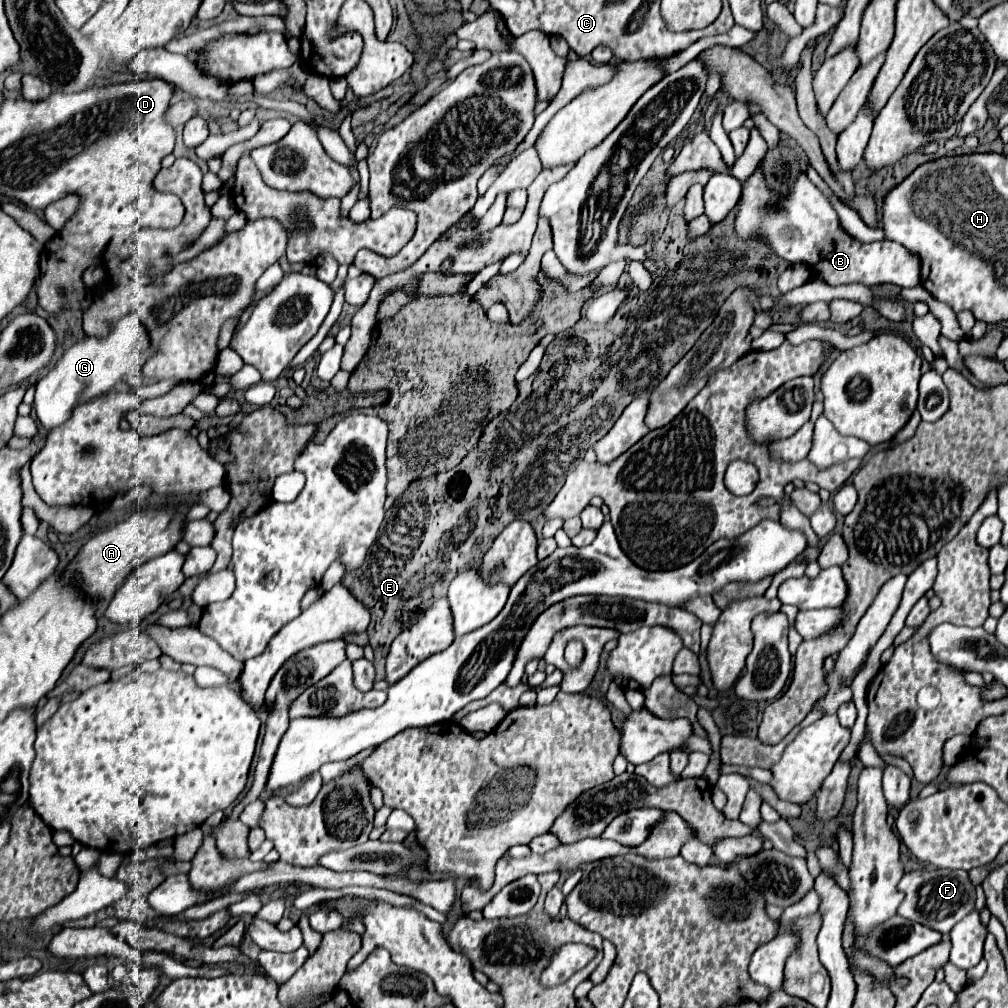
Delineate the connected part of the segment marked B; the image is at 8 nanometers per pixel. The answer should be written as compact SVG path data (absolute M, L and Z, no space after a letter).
M756 170L742 186L742 198L736 216L736 234L742 238L762 236L762 240L790 264L806 264L828 284L862 282L866 286L896 284L912 288L920 284L920 262L902 244L892 240L864 244L852 238L840 224L830 198L818 190L806 174L798 176L792 194L776 196L766 188L764 176Z

